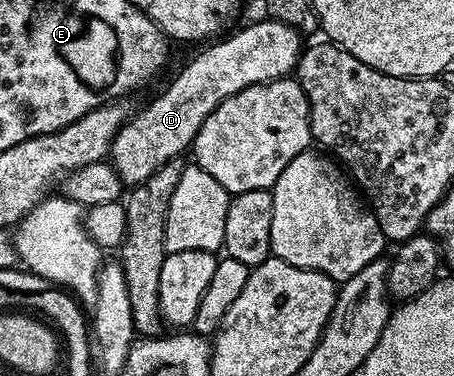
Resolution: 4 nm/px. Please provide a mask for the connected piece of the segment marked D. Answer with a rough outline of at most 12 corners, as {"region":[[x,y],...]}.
{"region":[[263,18],[207,43],[110,147],[123,185],[193,145],[232,94],[289,77],[304,37]]}

